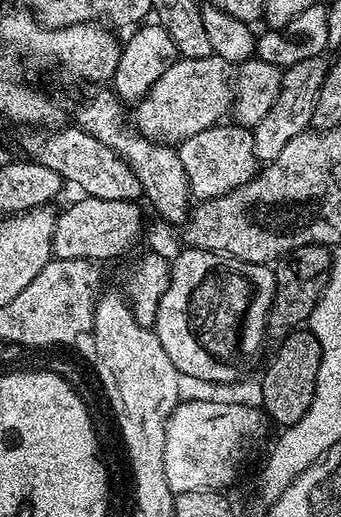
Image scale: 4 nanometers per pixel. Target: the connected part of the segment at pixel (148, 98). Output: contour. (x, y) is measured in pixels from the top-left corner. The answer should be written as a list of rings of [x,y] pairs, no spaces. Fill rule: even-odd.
[[[211,55],[208,57],[190,57],[188,59],[178,58],[154,82],[154,86],[140,100],[135,101],[133,110],[130,112],[130,120],[140,135],[148,140],[154,140],[157,144],[169,146],[179,146],[188,136],[198,134],[207,128],[214,128],[221,123],[224,115],[229,115],[230,109],[234,104],[234,68],[233,65],[224,61],[222,58]]]

